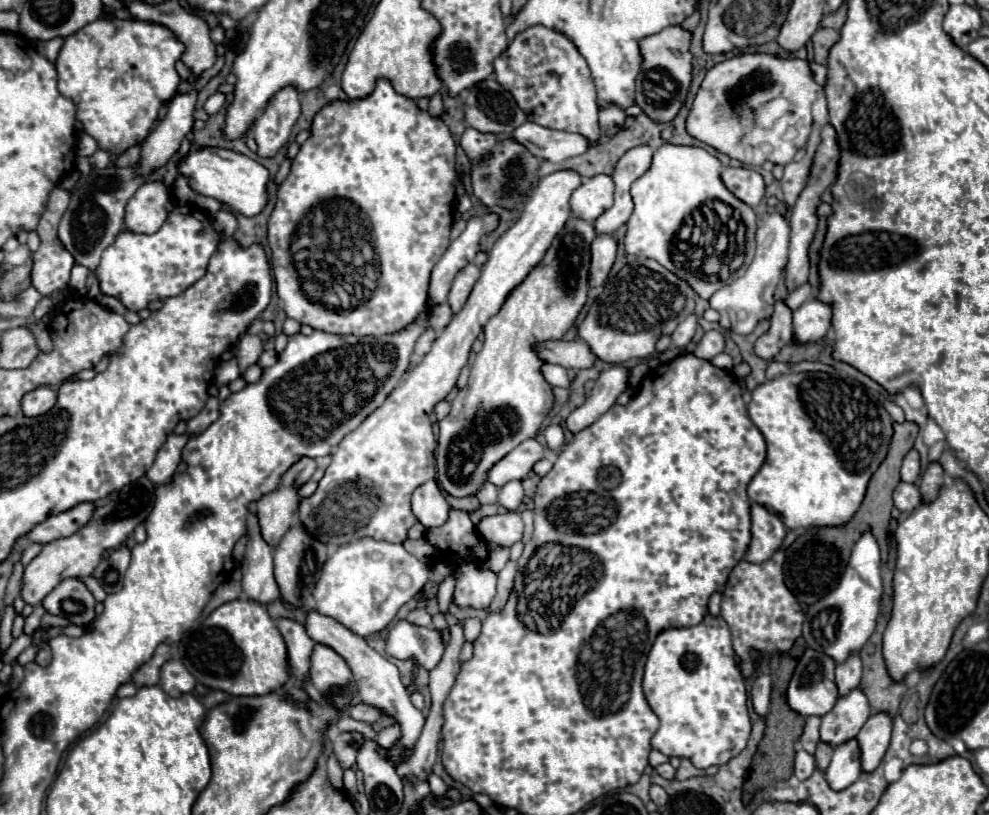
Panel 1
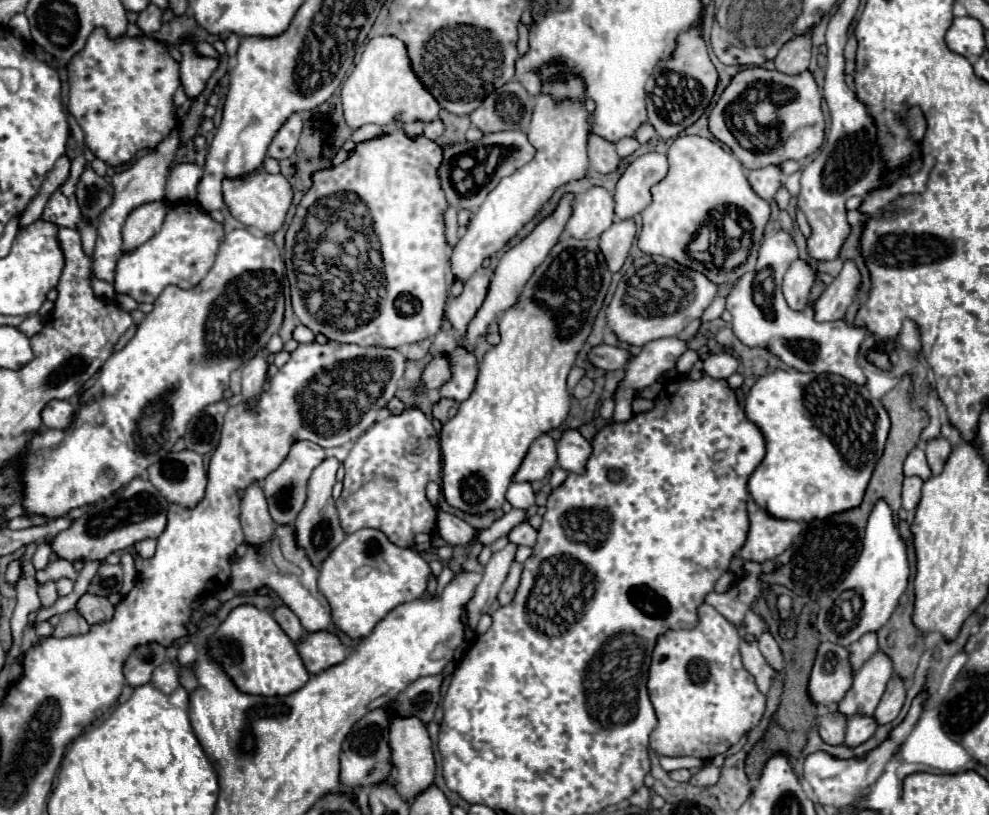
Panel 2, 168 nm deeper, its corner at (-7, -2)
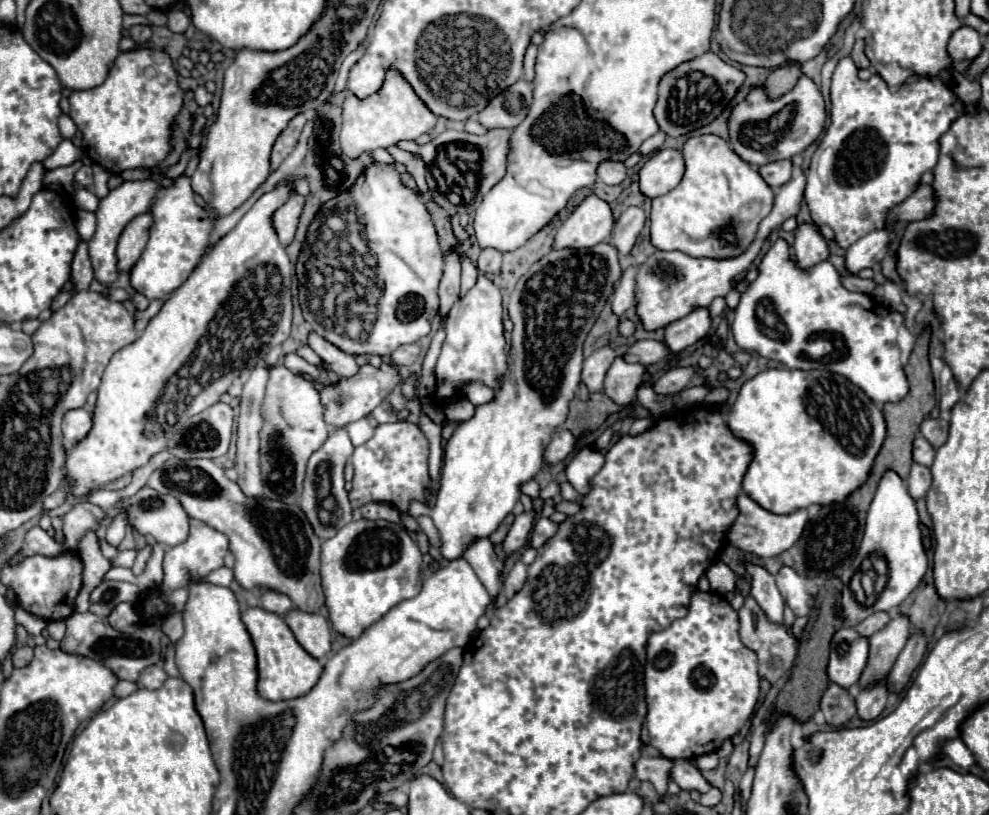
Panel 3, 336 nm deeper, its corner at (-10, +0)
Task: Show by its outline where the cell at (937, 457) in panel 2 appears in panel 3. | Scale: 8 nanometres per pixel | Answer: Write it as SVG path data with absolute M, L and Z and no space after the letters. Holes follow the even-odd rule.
M938 417L938 419L926 419L922 425L920 425L920 433L928 439L928 443L934 447L934 449L940 449L946 439L948 439L948 419L946 417Z

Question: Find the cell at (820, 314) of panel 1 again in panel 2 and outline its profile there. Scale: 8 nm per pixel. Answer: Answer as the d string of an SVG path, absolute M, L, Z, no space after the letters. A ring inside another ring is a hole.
M847 259L843 263L841 273L835 277L835 281L827 287L823 297L817 301L815 319L817 321L841 319L845 315L847 307L853 303L859 283L861 283L861 273L859 273L855 261Z

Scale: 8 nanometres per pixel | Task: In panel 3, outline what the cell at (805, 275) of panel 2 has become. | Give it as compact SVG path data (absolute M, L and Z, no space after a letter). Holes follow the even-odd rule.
M800 225L796 241L792 245L796 255L796 267L802 271L812 269L820 261L828 259L828 245L824 237L814 229L814 225Z

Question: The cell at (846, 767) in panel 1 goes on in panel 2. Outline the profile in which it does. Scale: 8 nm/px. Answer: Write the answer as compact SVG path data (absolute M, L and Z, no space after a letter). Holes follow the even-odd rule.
M851 715L847 723L847 735L845 743L847 745L859 745L867 741L877 729L877 721L871 715Z

